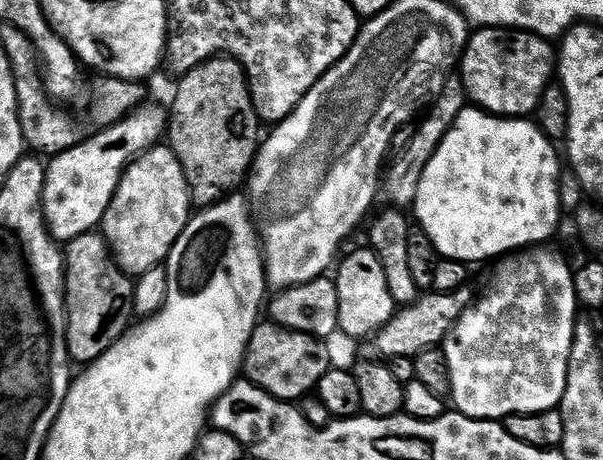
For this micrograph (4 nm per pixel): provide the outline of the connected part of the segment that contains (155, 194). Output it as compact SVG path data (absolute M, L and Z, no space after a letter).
M155 145L129 163L113 195L113 200L105 211L102 222L102 234L108 240L111 254L124 274L137 277L136 275L146 273L148 275L156 271L167 260L170 249L186 229L188 220L193 218L192 207L194 208L194 200L188 189L188 179L184 176L182 165L171 146Z

